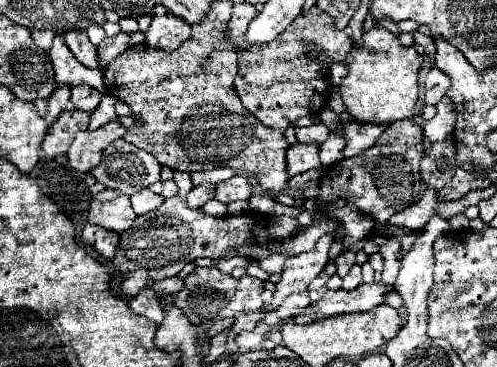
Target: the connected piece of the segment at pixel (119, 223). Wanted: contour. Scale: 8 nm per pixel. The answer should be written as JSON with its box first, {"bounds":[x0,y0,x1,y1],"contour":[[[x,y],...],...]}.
{"bounds":[87,194,137,232],"contour":[[[117,194],[111,200],[99,200],[99,198],[91,200],[89,214],[87,214],[89,224],[97,224],[113,232],[123,232],[131,228],[135,218],[137,214],[133,212],[129,204],[129,196],[125,194]]]}

